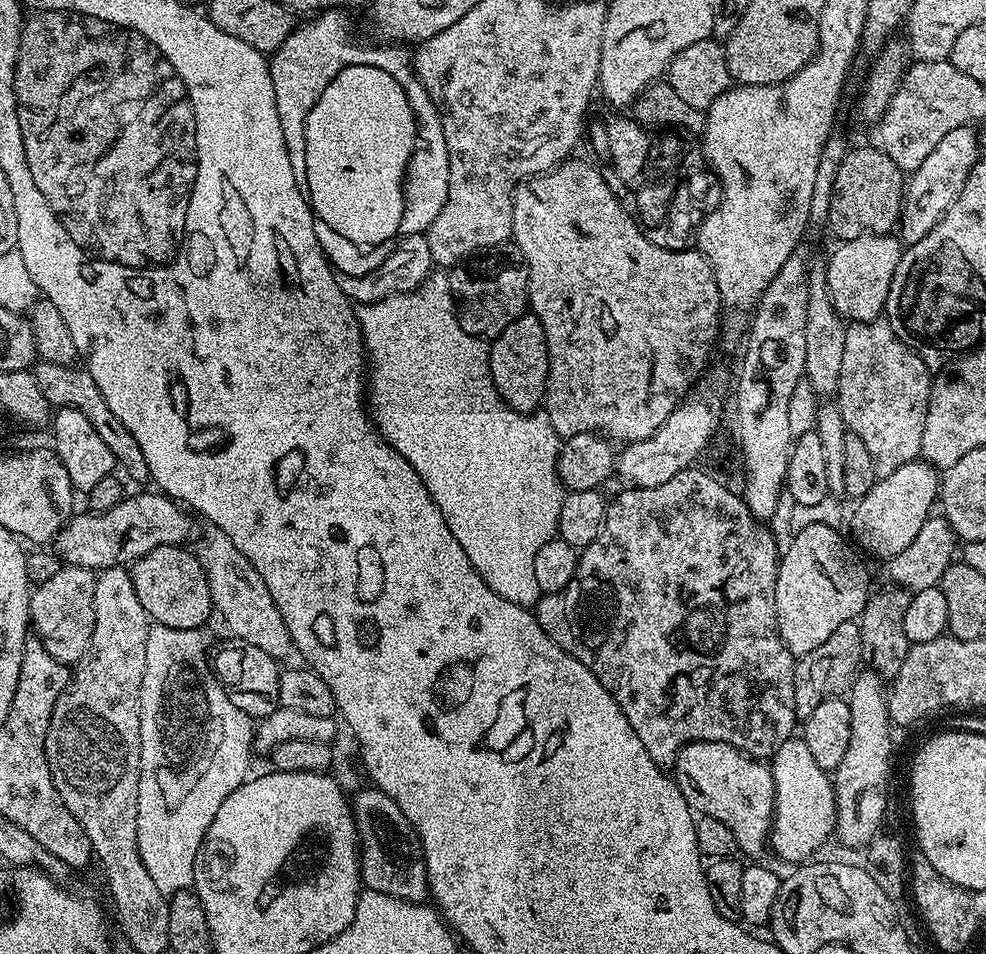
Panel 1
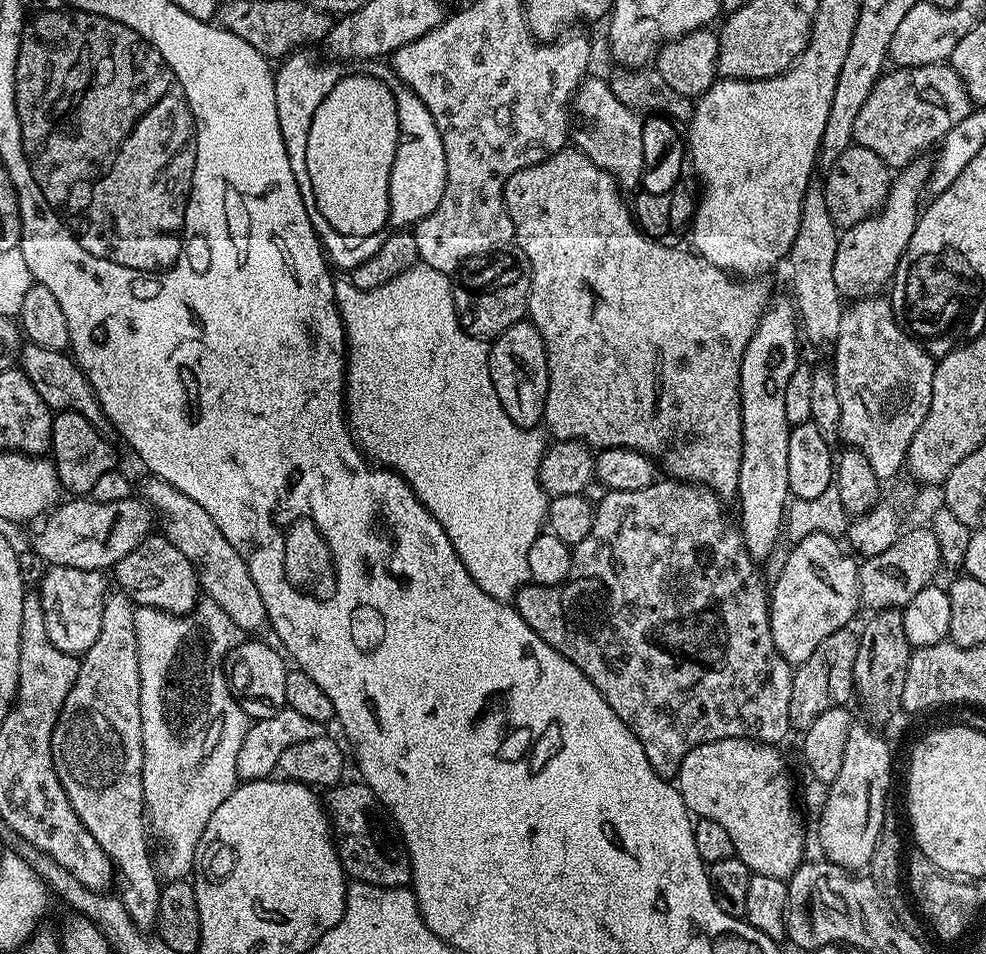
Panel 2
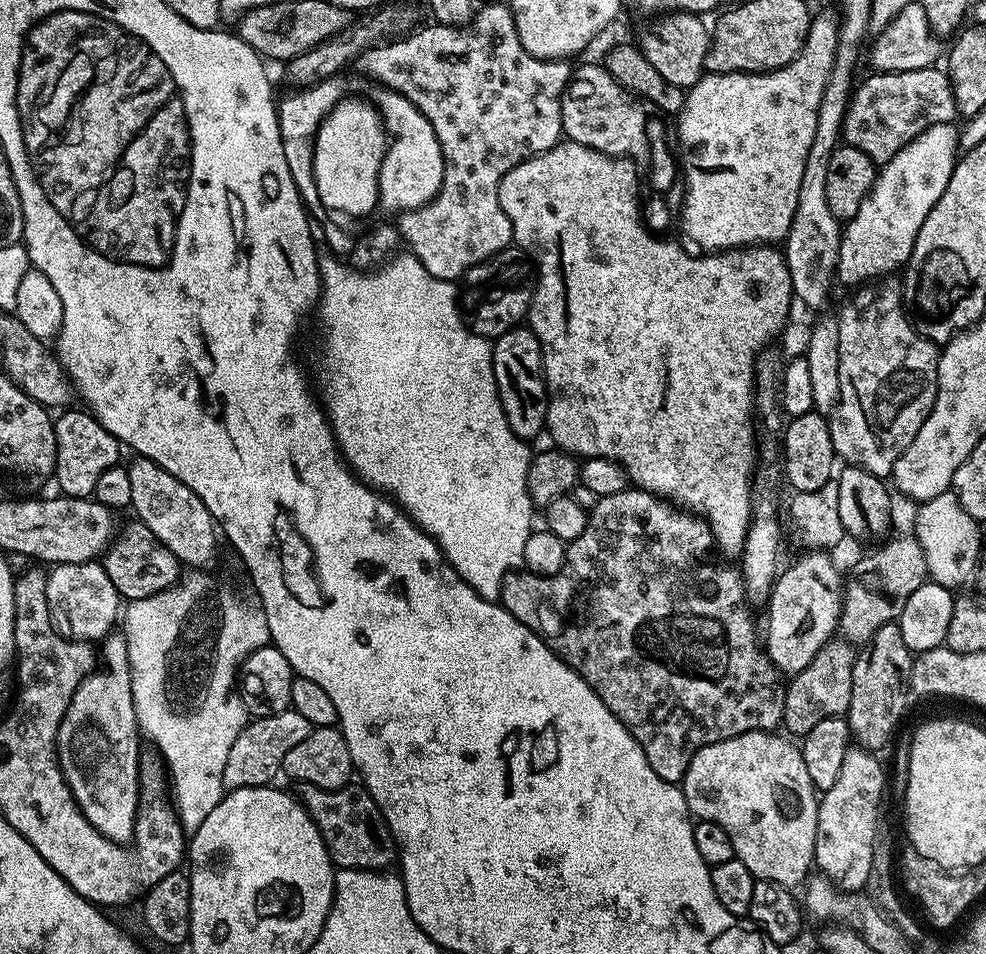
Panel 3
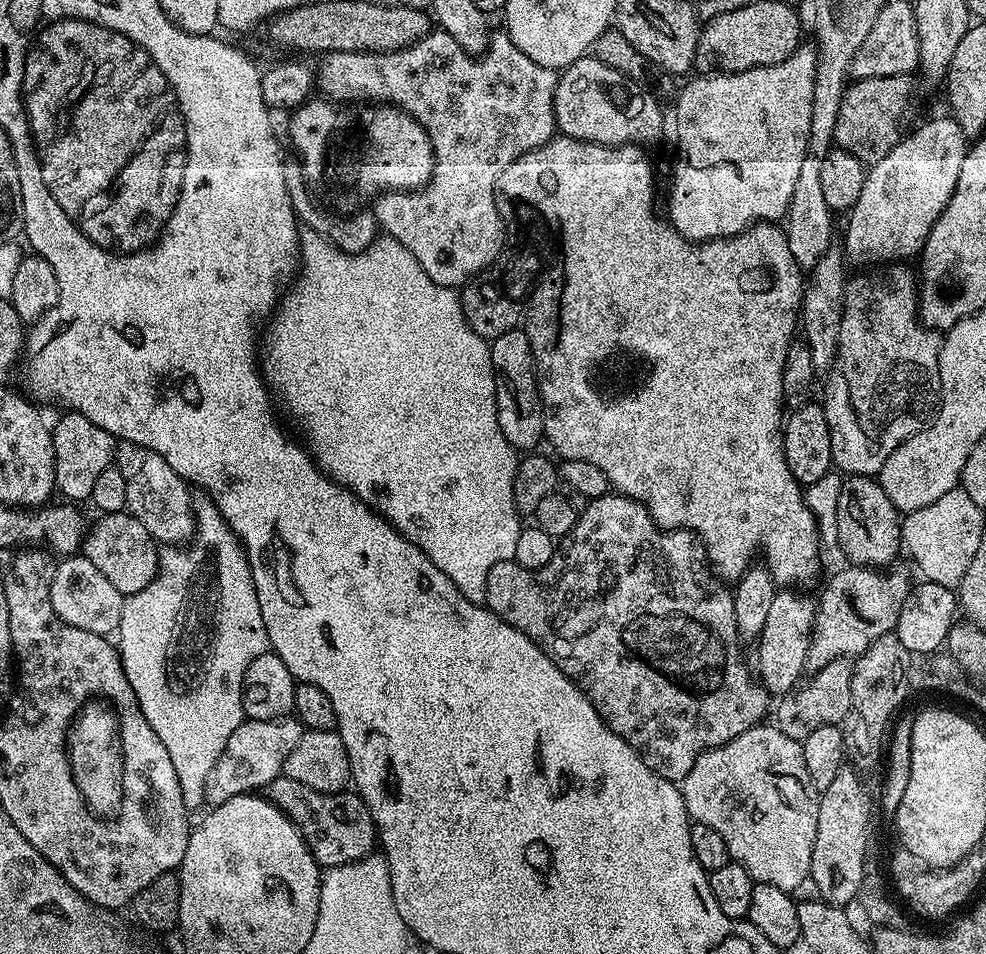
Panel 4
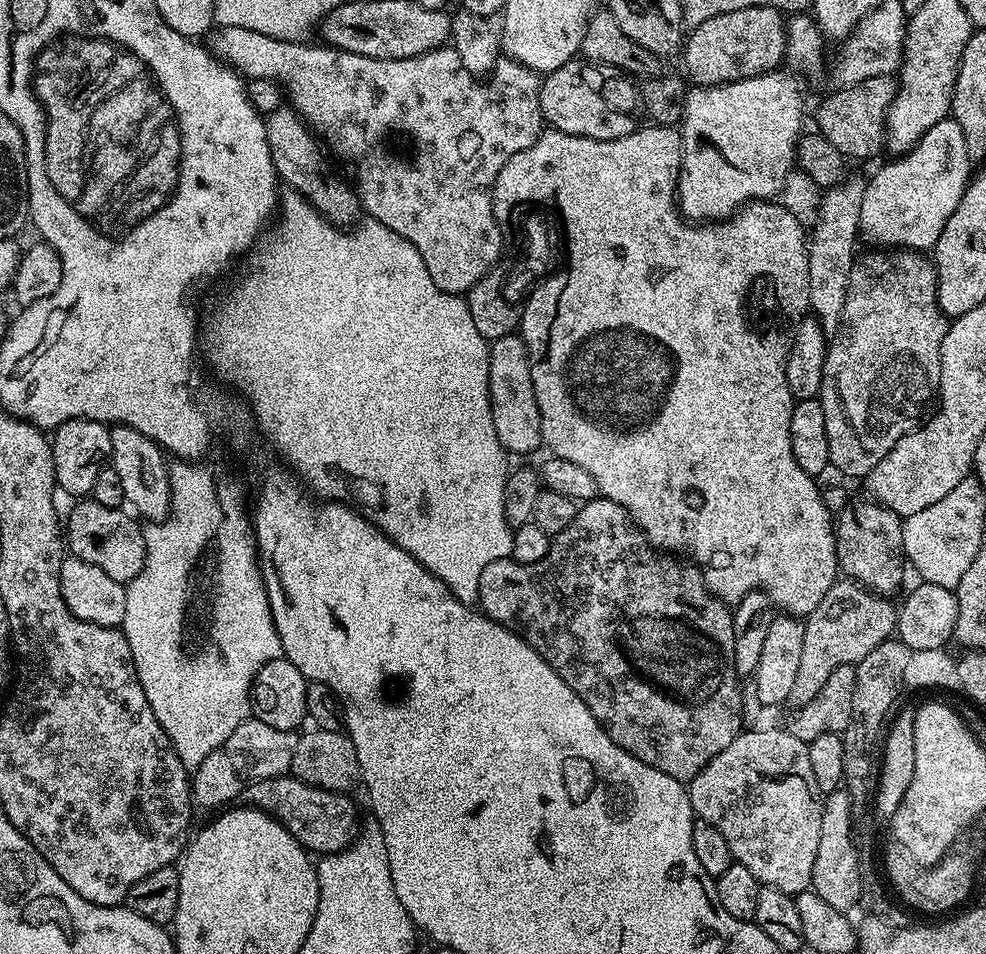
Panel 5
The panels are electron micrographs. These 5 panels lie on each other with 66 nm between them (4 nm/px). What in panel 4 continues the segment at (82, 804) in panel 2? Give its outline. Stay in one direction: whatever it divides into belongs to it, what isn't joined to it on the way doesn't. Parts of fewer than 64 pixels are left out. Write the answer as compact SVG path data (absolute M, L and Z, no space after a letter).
M100 702L85 704L80 715L72 721L72 728L68 731L68 761L78 790L89 808L108 818L119 813L120 803L124 801L126 761L120 741L120 717L107 703L96 703Z

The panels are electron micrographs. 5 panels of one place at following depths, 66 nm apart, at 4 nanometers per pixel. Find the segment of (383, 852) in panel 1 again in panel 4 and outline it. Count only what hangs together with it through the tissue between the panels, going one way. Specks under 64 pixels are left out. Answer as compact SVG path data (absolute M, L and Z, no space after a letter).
M281 774L268 783L266 795L272 804L278 805L299 825L300 832L312 848L312 853L322 862L325 869L373 855L375 848L372 847L377 847L378 844L378 829L366 802L355 791L314 790L314 786L294 782L294 778Z

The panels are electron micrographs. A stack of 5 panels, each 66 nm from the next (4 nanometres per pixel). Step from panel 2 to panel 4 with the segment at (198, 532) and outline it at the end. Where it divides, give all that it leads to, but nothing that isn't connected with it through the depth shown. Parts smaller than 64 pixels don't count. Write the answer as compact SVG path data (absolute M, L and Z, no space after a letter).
M124 442L117 447L114 464L122 470L122 479L126 482L126 511L138 518L157 542L180 546L195 537L198 525L189 485L162 454L154 454L154 450L146 450L146 446Z

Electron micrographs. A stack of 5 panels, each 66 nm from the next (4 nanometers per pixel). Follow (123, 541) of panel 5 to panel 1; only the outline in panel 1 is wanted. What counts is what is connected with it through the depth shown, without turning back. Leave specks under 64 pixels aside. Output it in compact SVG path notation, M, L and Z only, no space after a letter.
M174 544L158 546L130 565L134 594L138 594L138 602L142 602L146 614L155 623L182 630L204 628L208 615L211 617L214 612L210 586L206 582L200 560L186 549L187 547Z

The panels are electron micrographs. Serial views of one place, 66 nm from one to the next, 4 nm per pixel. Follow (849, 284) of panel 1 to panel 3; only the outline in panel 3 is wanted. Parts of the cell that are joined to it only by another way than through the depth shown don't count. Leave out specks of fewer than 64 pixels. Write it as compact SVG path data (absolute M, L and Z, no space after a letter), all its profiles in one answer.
M955 123L935 124L914 138L894 158L877 171L876 181L866 194L858 214L843 225L835 279L851 286L863 286L907 264L918 230L926 222L926 214L934 210L934 202L942 198L946 182L958 159L959 133Z

